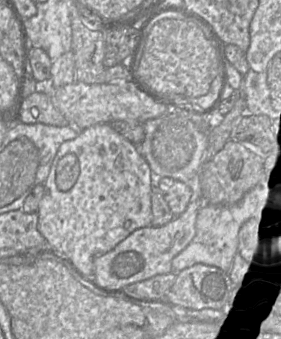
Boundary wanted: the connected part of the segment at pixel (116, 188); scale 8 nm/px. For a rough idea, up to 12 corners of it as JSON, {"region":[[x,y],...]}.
{"region":[[110,124],[64,142],[38,229],[94,259],[151,225],[154,174]]}

